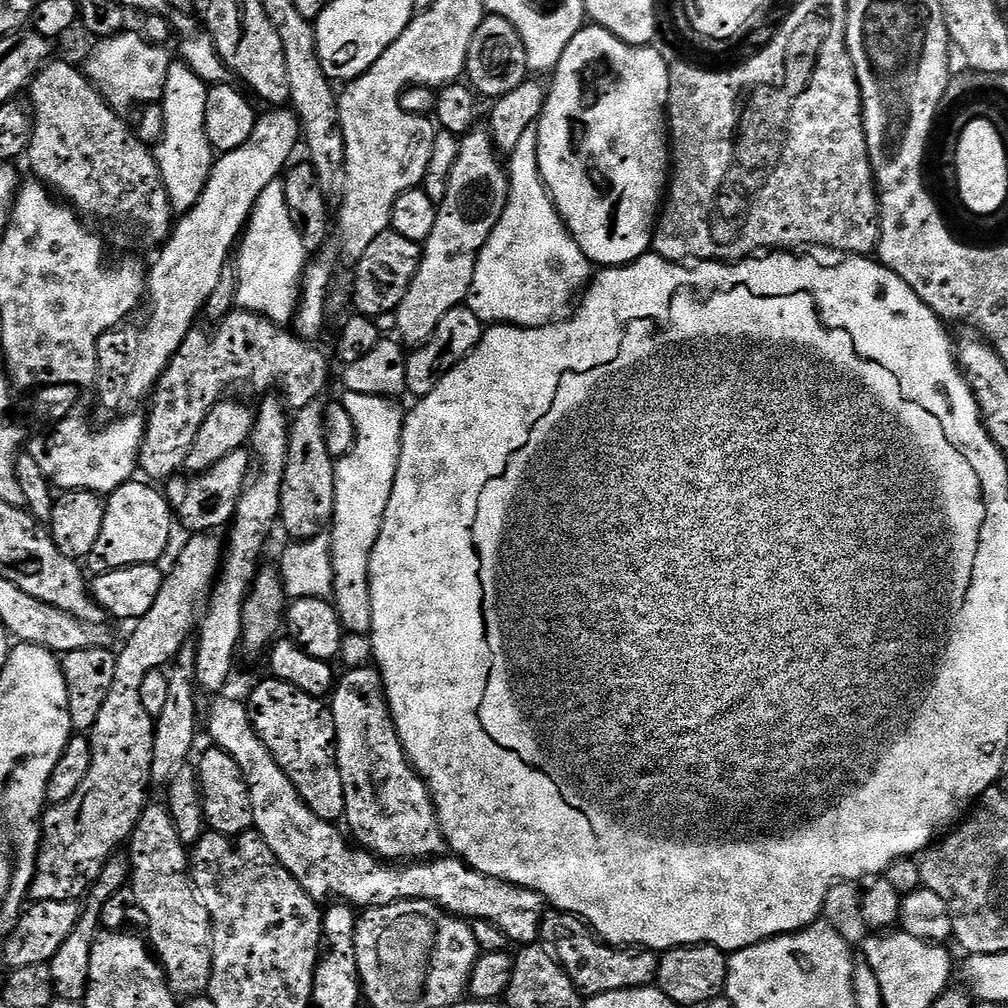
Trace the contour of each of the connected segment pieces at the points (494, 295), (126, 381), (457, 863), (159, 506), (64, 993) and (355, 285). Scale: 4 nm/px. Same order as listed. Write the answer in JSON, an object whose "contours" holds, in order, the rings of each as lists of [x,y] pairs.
{"contours":[[[[535,128],[524,131],[518,146],[514,146],[514,150],[507,157],[506,168],[508,174],[506,210],[502,210],[498,226],[494,226],[486,246],[482,246],[478,254],[474,282],[468,291],[466,307],[474,310],[474,314],[478,314],[478,318],[488,326],[513,324],[519,328],[541,328],[561,319],[573,307],[574,301],[589,283],[594,268],[588,255],[582,251],[568,227],[564,225],[564,219],[558,214],[556,203],[552,201],[552,195],[544,184],[538,166],[538,134]]],[[[280,106],[275,110],[268,110],[265,116],[263,113],[257,119],[250,138],[246,138],[246,142],[242,142],[242,146],[238,146],[238,150],[223,153],[213,163],[212,173],[208,175],[208,181],[198,202],[175,221],[172,233],[168,235],[167,240],[159,249],[160,257],[150,264],[150,269],[147,271],[146,304],[152,307],[152,313],[148,316],[148,324],[135,328],[132,322],[128,322],[121,327],[111,328],[98,338],[96,343],[96,360],[100,364],[98,389],[100,388],[100,404],[106,411],[116,412],[112,414],[131,413],[135,409],[132,407],[139,400],[144,399],[145,401],[155,389],[161,374],[172,361],[172,355],[180,349],[182,342],[197,323],[196,315],[199,312],[201,315],[205,311],[210,294],[214,294],[214,286],[218,286],[218,278],[222,278],[222,270],[229,263],[247,225],[248,217],[252,215],[256,199],[260,197],[262,190],[266,190],[266,186],[270,186],[270,182],[283,177],[293,159],[293,157],[291,158],[292,151],[295,150],[296,144],[298,148],[301,140],[300,117],[296,115],[295,111]]],[[[224,698],[213,699],[216,701],[208,712],[208,736],[212,739],[209,741],[226,754],[230,754],[234,762],[238,762],[244,781],[248,784],[255,831],[264,839],[266,846],[270,846],[270,850],[278,858],[281,866],[290,870],[290,874],[300,883],[302,890],[306,890],[306,894],[310,894],[313,900],[343,902],[360,910],[386,906],[399,900],[425,900],[438,905],[452,916],[460,917],[461,920],[469,922],[488,920],[513,945],[535,944],[541,939],[546,902],[534,890],[498,878],[490,878],[452,854],[445,855],[443,858],[429,858],[423,862],[385,862],[380,857],[373,856],[371,852],[359,846],[353,846],[346,839],[345,833],[343,831],[340,833],[336,829],[335,823],[318,818],[318,814],[310,810],[310,806],[298,794],[298,790],[292,785],[290,778],[282,770],[282,766],[278,766],[270,750],[266,750],[262,738],[258,738],[247,707],[241,701],[239,704],[236,700],[220,699]]],[[[129,482],[114,490],[104,506],[102,531],[98,534],[98,542],[94,542],[94,550],[90,550],[86,561],[89,573],[113,572],[126,566],[139,564],[159,565],[168,543],[172,540],[172,524],[174,528],[174,513],[168,504],[167,495],[160,492],[159,487],[151,483],[136,484]]],[[[114,854],[108,859],[95,884],[86,893],[86,899],[82,904],[80,921],[74,926],[70,938],[66,938],[66,942],[62,942],[62,946],[58,946],[58,954],[54,954],[54,958],[48,961],[50,978],[54,978],[54,990],[56,991],[57,1000],[83,1001],[88,989],[88,979],[90,978],[90,950],[102,931],[100,927],[102,906],[106,902],[110,902],[110,898],[114,894],[118,894],[118,890],[126,887],[132,874],[131,859],[127,855],[120,855]]],[[[391,230],[378,234],[370,246],[366,246],[366,254],[355,261],[356,277],[352,280],[352,300],[356,303],[355,311],[361,316],[381,318],[395,313],[396,307],[406,298],[406,290],[410,290],[410,282],[420,265],[421,245],[410,238],[402,238],[402,234]]]]}

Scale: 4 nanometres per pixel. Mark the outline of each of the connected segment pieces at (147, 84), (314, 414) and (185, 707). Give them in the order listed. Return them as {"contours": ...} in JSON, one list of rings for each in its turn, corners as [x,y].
{"contours":[[[[130,28],[116,36],[101,37],[93,44],[85,64],[82,64],[83,71],[117,113],[124,116],[134,106],[159,103],[163,99],[172,63],[167,47],[150,43],[141,31],[132,32]]],[[[310,402],[291,417],[286,474],[280,491],[280,518],[293,541],[312,540],[329,531],[336,497],[336,460],[326,450],[323,403]]],[[[186,646],[177,654],[168,672],[170,698],[160,716],[155,717],[156,737],[152,751],[152,784],[167,785],[181,771],[196,744],[196,648]]]]}

